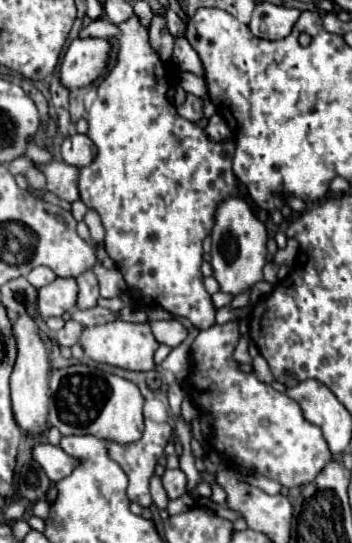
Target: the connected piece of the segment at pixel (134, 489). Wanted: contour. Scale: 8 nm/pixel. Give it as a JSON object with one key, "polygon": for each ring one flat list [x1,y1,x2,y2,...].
{"polygon":[[146,421,146,429,140,441,136,443,128,443,128,445,120,445,120,443,108,443,108,455,124,469,124,473,128,475,128,499,140,503,142,507,150,507,152,505,152,497,150,497,150,479,154,475,154,467,158,463,158,459,164,455,164,447,168,443,172,435,172,425,170,423,156,423,156,421]]}

